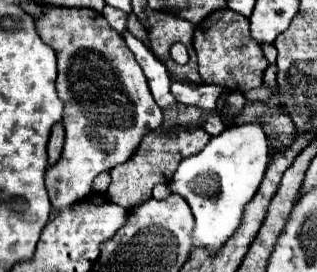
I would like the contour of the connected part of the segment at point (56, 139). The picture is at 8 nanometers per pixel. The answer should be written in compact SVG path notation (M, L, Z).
M56 123L56 125L52 127L50 143L48 143L48 165L56 163L56 161L60 159L62 145L64 145L64 127L62 127L62 123Z

